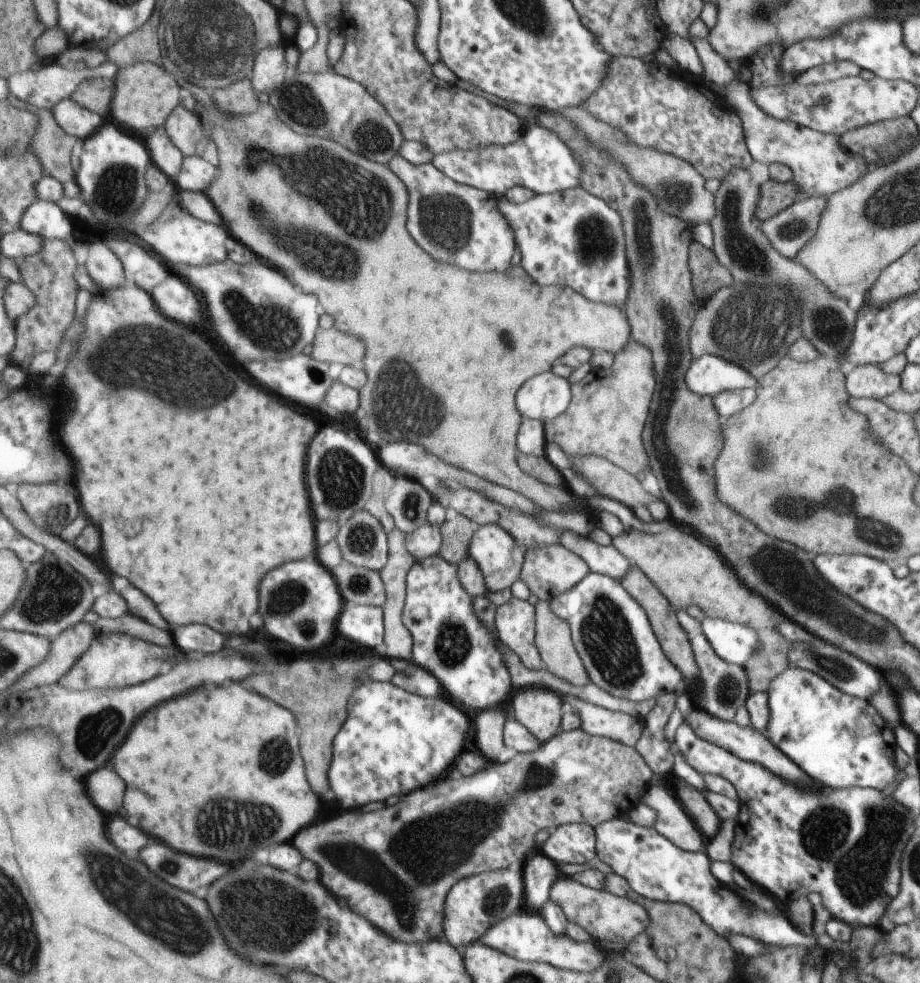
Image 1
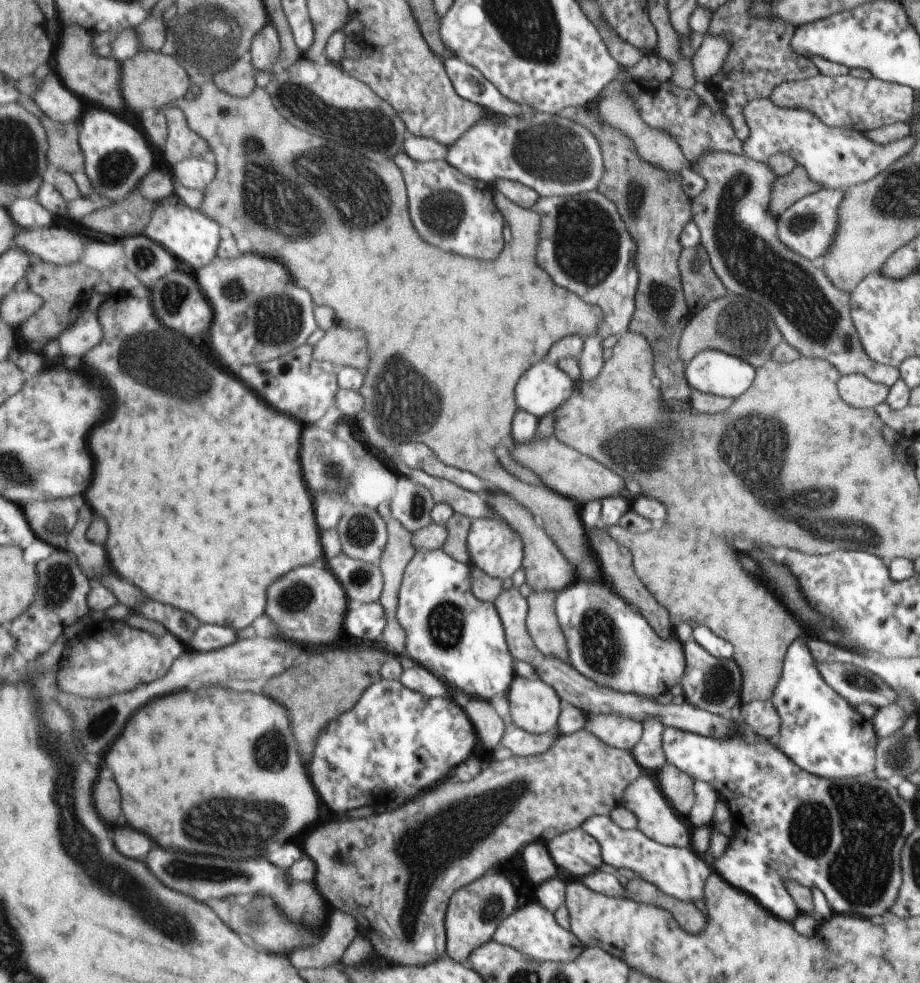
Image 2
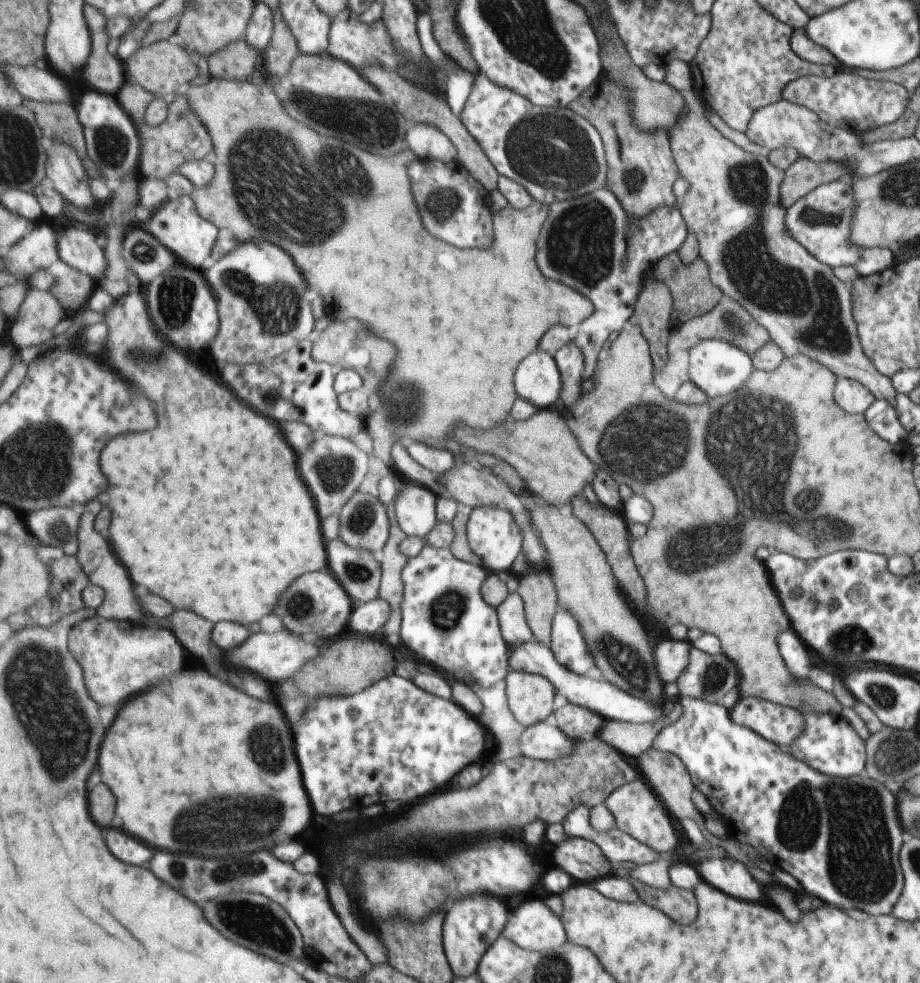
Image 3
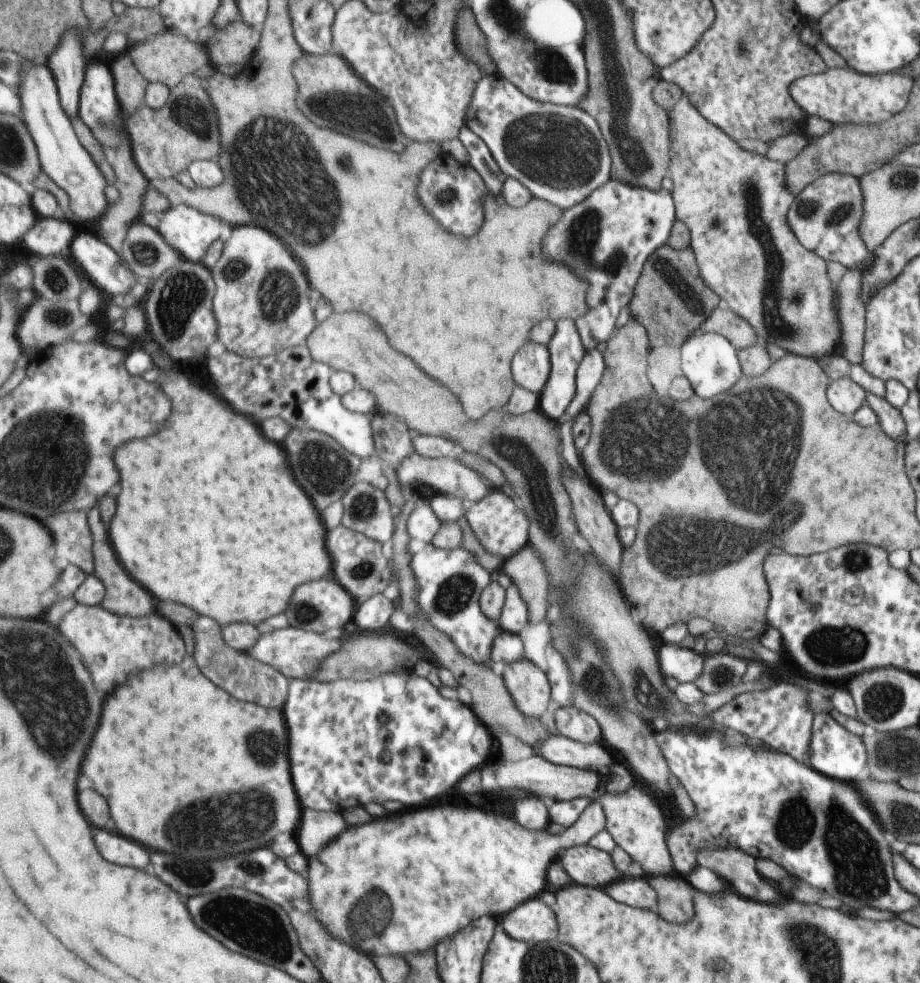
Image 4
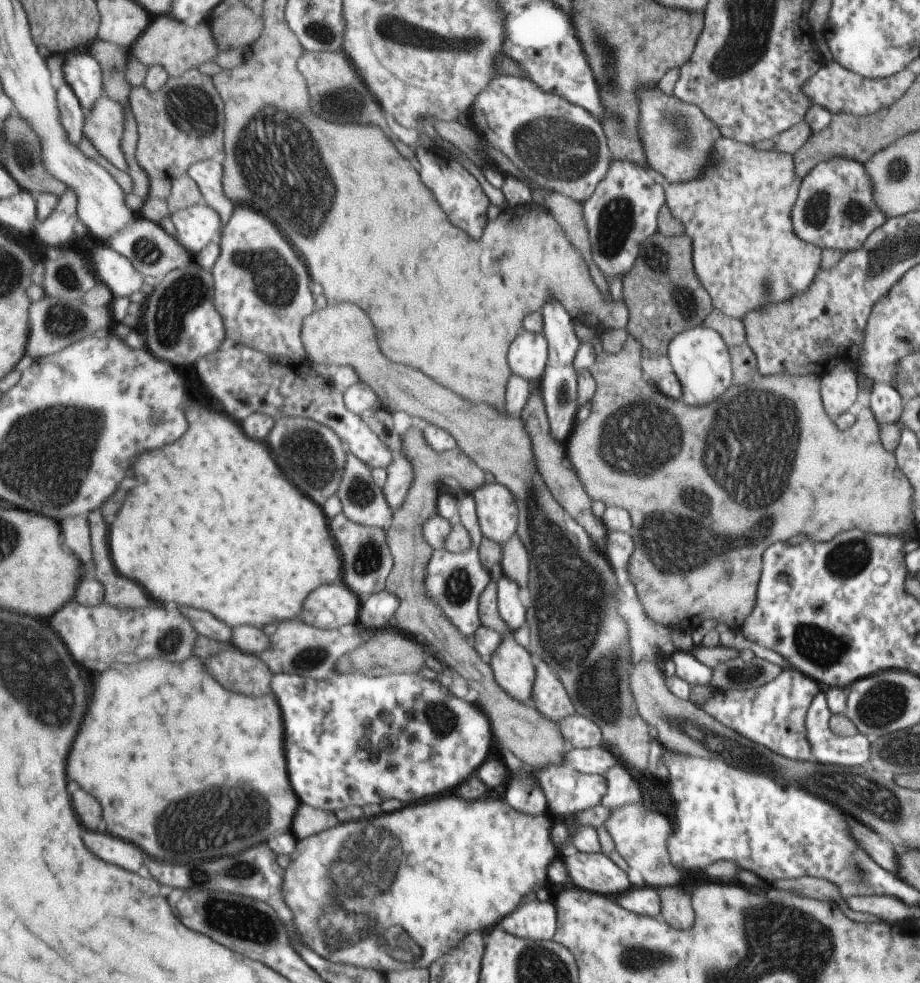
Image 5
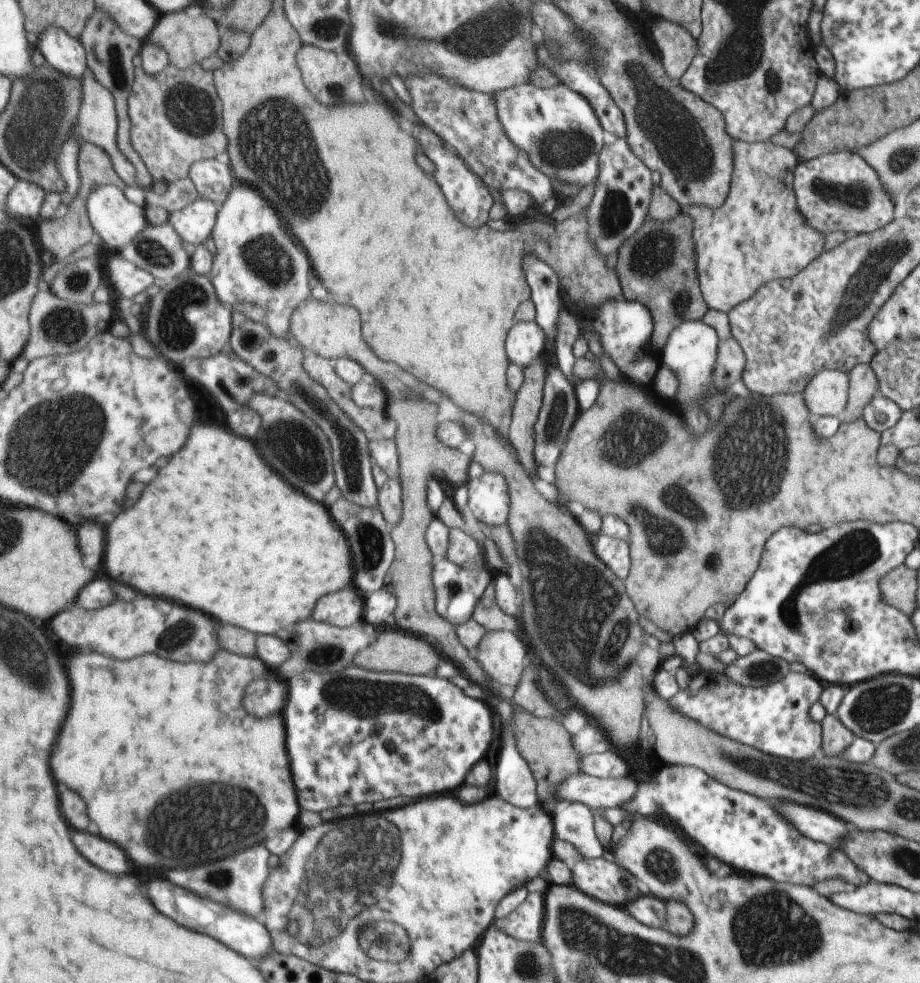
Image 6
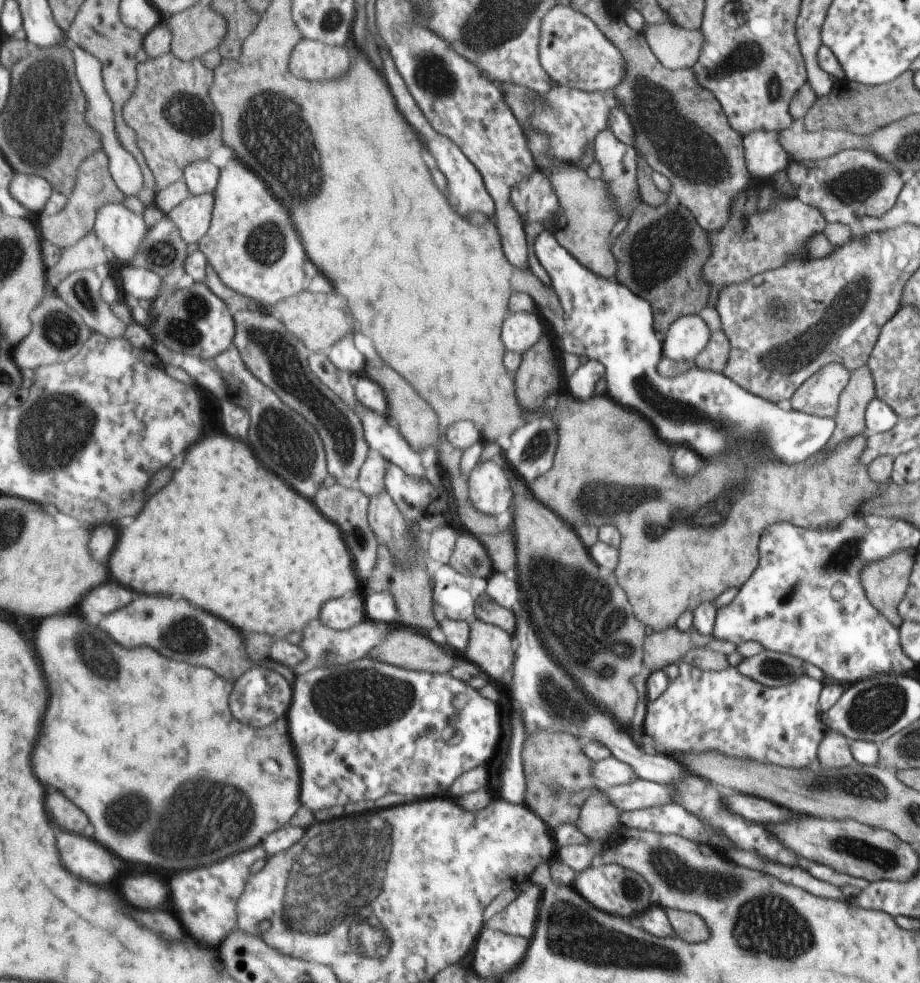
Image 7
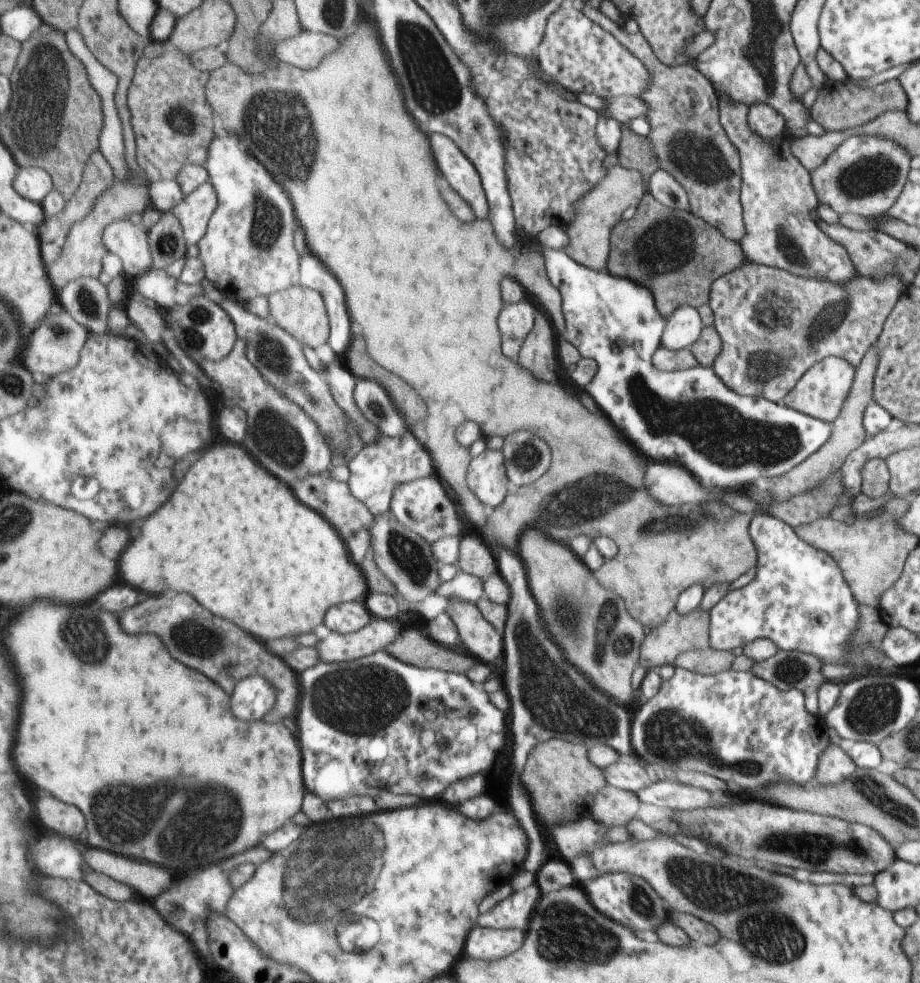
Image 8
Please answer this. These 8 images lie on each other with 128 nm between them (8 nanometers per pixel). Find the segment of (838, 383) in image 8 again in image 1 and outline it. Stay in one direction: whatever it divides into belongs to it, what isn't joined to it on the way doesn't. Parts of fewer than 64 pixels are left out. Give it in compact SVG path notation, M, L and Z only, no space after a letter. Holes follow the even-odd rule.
M860 365L845 375L844 387L848 396L885 401L885 397L900 386L899 375L887 374L880 366Z

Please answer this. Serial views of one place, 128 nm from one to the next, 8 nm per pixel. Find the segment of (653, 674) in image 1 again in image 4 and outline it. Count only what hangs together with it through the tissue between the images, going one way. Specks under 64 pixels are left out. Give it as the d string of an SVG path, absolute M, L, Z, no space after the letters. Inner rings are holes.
M550 639L544 648L545 672L552 688L552 699L556 706L567 706L571 704L573 694L572 680L568 671L567 661L559 649L554 649ZM667 643L658 648L658 664L662 674L675 678L678 683L693 683L703 671L703 662L703 656L692 649Z

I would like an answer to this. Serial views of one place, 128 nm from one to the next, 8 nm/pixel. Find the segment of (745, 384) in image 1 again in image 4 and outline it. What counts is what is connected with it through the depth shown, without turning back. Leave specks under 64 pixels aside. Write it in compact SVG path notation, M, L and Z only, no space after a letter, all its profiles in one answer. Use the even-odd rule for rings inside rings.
M693 332L680 344L680 369L688 380L693 394L700 399L710 399L733 387L742 376L736 357L737 349L717 333Z

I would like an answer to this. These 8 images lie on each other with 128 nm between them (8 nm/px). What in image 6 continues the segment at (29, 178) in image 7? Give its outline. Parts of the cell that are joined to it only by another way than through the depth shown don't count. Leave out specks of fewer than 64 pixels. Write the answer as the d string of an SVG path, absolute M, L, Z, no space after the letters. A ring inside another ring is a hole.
M19 180L8 196L7 212L27 225L40 220L47 190L39 183Z

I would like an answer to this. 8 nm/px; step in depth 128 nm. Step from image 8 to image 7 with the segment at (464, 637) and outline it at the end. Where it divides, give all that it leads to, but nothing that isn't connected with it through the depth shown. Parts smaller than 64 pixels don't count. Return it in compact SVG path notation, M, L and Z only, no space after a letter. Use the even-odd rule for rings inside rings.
M477 618L469 621L469 636L463 656L496 682L509 680L515 662L513 638L504 629Z

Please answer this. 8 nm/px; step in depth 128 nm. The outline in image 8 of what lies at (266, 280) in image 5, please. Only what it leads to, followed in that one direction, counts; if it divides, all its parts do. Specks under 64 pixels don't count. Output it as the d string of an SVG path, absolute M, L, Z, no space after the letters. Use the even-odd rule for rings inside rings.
M237 134L214 136L205 167L220 200L208 224L208 232L198 244L199 258L204 262L206 278L225 293L245 290L247 294L267 298L271 292L287 290L299 274L299 250L295 248L295 229L299 228L299 222L295 216L296 208L291 204L284 185L249 152L244 143L241 144Z

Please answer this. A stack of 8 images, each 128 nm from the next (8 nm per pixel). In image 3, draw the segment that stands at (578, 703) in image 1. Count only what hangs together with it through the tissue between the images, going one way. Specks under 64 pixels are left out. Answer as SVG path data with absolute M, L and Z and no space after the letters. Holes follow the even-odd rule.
M678 698L672 700L666 715L646 723L626 723L623 721L604 721L597 737L613 745L619 752L636 758L638 754L652 746L653 738L665 726L675 722L683 709Z

